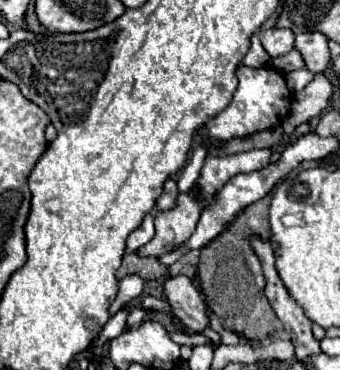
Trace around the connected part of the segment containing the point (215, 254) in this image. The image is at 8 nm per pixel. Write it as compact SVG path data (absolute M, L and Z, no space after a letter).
M270 195L248 205L244 209L244 215L238 215L236 221L226 227L226 231L222 231L210 245L200 251L200 281L206 281L206 299L212 311L220 315L222 327L226 331L238 333L246 341L264 341L266 337L284 331L284 325L280 325L274 309L264 295L262 267L248 243L248 237L252 233L260 235L262 239L270 237L268 207Z

